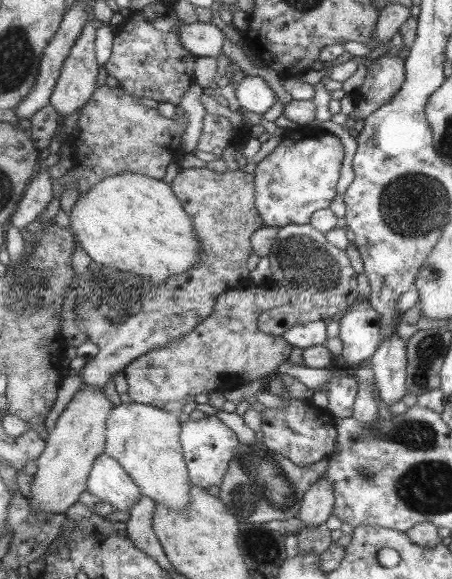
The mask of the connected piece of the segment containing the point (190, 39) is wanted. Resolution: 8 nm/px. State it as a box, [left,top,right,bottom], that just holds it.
[177,22,225,58]

